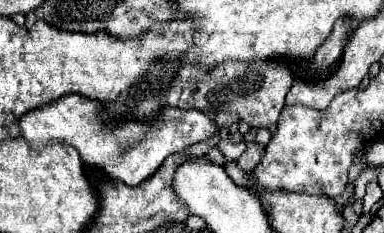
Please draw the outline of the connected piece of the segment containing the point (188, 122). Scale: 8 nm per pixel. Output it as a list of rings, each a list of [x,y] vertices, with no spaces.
[[[62,96],[60,100],[40,106],[20,118],[22,136],[30,142],[32,148],[40,148],[48,142],[64,142],[74,146],[86,164],[102,168],[110,178],[122,180],[124,184],[136,186],[142,180],[150,178],[160,164],[174,152],[188,150],[190,146],[218,136],[218,126],[212,118],[200,110],[180,110],[166,106],[154,126],[126,122],[116,128],[108,128],[102,122],[102,104],[82,100],[80,96]]]

